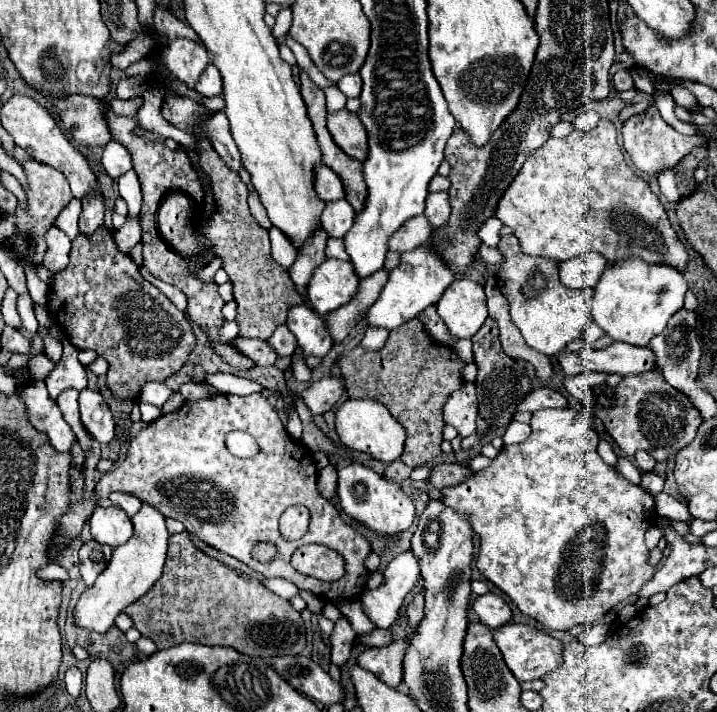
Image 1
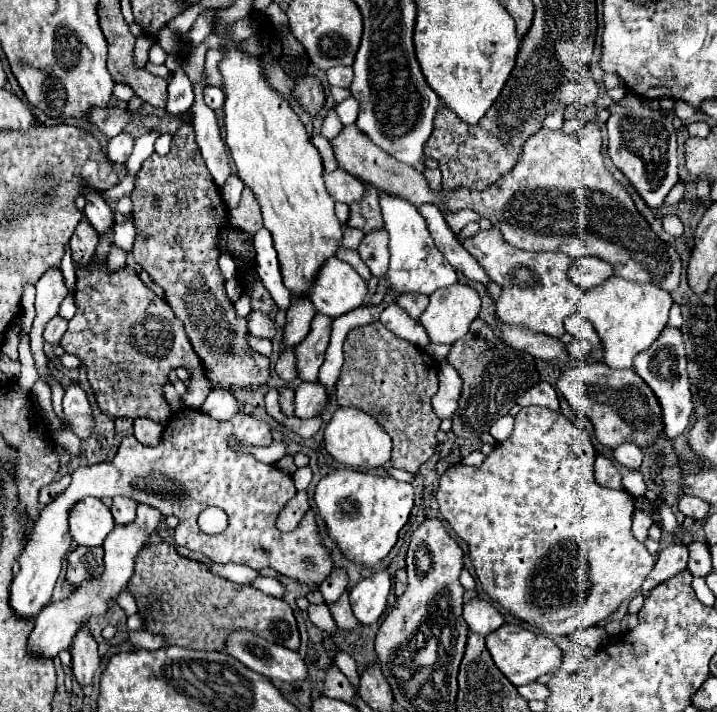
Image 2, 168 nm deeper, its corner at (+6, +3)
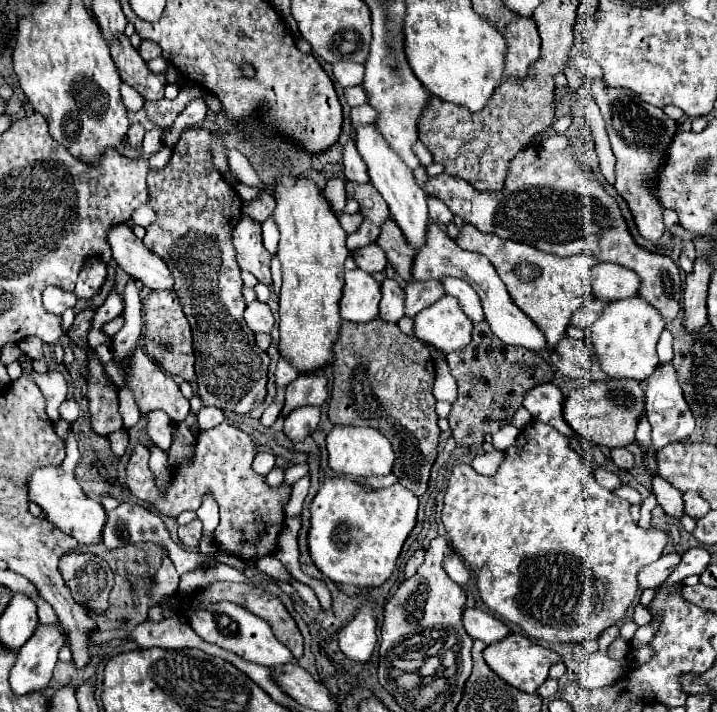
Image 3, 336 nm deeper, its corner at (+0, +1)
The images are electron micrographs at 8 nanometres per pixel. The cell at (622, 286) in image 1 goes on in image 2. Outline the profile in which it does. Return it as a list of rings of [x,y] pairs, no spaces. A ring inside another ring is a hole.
[[[608,277],[598,287],[584,291],[582,307],[578,311],[594,325],[604,345],[604,363],[616,369],[630,369],[634,355],[648,349],[666,327],[672,303],[670,293],[658,285]]]

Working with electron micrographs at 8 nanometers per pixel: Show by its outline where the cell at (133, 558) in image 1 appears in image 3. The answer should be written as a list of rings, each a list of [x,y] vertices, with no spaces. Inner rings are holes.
[[[54,625],[36,627],[10,669],[10,689],[14,695],[28,695],[48,687],[62,645],[64,637]]]

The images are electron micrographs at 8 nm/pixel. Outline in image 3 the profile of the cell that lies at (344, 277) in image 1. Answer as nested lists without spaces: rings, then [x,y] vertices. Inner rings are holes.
[[[346,271],[344,295],[340,301],[340,315],[346,321],[372,321],[378,317],[378,303],[382,299],[380,283],[366,271]]]

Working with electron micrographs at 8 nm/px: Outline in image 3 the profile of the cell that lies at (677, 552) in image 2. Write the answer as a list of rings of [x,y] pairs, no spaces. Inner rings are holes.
[[[670,553],[670,555],[662,555],[658,561],[640,567],[638,571],[638,585],[642,589],[654,589],[658,587],[668,575],[670,571],[674,571],[674,567],[680,563],[680,555],[678,553]]]

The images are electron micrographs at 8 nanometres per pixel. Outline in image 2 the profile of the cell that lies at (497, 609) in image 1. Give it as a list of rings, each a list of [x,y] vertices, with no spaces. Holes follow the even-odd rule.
[[[478,597],[464,603],[464,619],[466,619],[470,631],[474,631],[478,635],[488,635],[488,633],[496,631],[500,625],[504,625],[504,619],[498,613],[498,609]]]

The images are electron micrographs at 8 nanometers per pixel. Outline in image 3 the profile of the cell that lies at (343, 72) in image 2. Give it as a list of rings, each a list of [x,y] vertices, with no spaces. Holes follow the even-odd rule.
[[[340,61],[332,65],[332,73],[342,87],[354,87],[354,85],[360,85],[364,79],[364,65]]]

